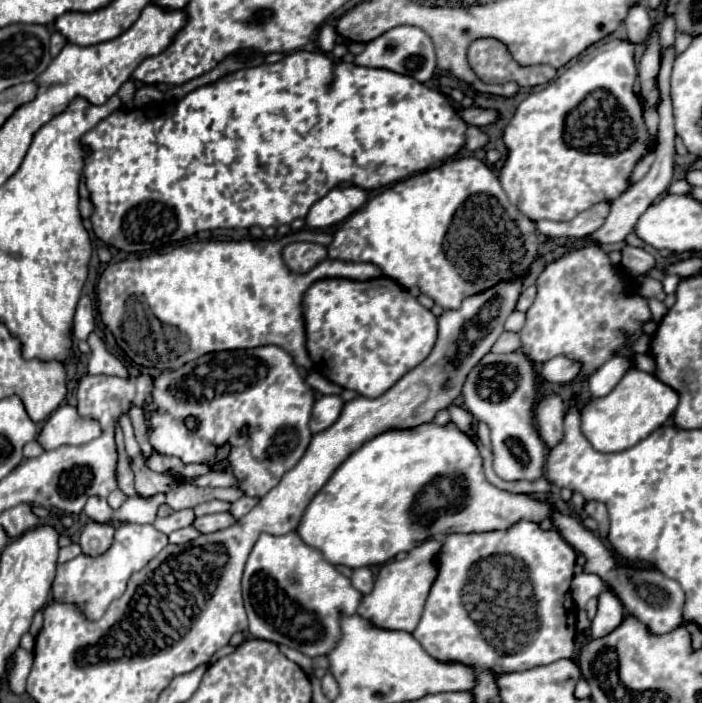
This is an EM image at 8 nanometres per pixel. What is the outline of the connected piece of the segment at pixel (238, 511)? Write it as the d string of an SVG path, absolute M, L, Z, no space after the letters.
M242 496L238 502L234 502L232 504L232 508L230 508L230 514L234 514L236 518L242 518L242 516L246 516L256 504L260 502L260 498L250 498L250 496Z

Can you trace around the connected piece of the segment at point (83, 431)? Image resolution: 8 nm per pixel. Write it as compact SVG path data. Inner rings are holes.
M66 404L54 410L52 416L44 422L38 434L38 444L44 450L54 450L62 444L80 446L80 444L90 442L90 438L98 438L100 432L102 430L98 422L90 418L78 418L76 408Z

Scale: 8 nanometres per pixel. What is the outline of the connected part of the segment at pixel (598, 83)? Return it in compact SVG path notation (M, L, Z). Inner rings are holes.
M610 40L592 52L586 52L560 78L550 82L544 90L530 94L512 116L504 132L508 156L500 168L500 184L510 202L522 210L530 220L572 220L590 206L616 200L624 194L634 166L642 160L648 142L648 128L642 118L642 104L634 92L636 82L636 44L630 40Z

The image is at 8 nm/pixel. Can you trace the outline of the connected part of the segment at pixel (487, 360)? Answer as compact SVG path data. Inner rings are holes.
M516 350L512 354L494 354L488 352L466 376L462 386L462 398L466 410L480 422L490 426L492 434L492 454L494 470L502 480L538 480L546 462L546 446L538 438L538 432L532 426L530 406L538 398L538 378L532 362L524 352Z

